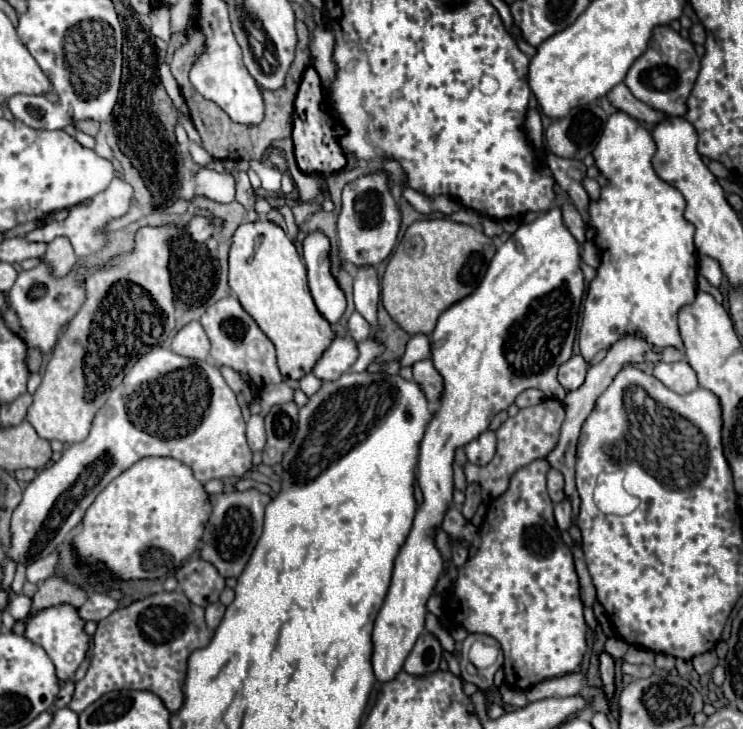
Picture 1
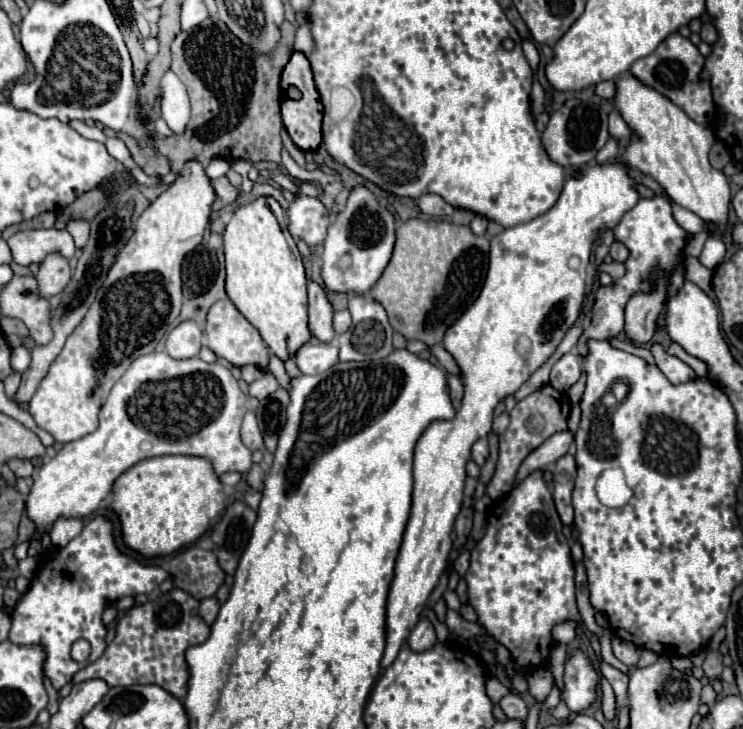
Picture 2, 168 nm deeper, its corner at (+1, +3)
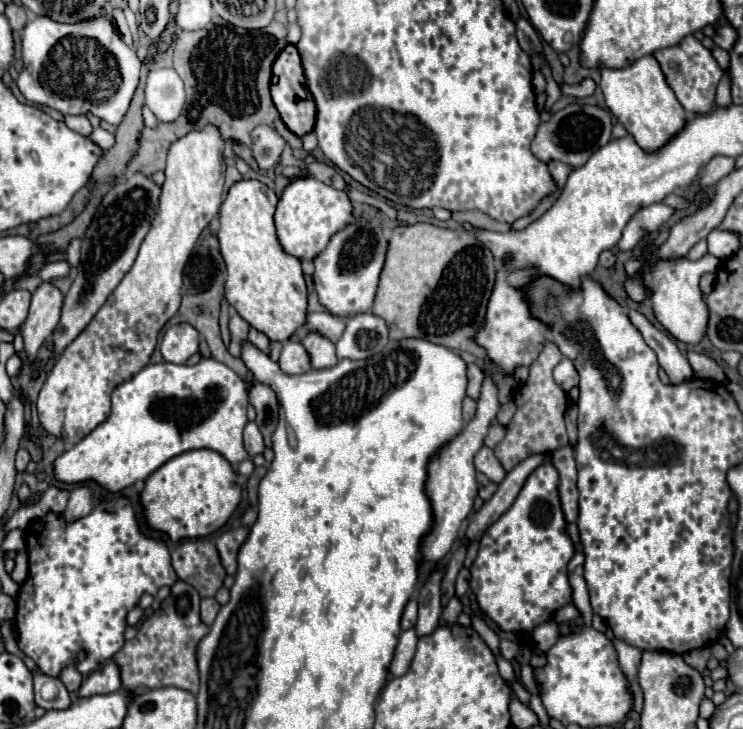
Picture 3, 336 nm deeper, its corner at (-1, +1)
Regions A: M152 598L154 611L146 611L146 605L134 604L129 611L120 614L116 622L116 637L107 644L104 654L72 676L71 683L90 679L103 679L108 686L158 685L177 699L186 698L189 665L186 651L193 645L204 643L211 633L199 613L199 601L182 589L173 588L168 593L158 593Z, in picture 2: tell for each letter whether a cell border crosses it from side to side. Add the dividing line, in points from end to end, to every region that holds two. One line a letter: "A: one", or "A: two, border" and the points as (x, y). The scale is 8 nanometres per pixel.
A: one

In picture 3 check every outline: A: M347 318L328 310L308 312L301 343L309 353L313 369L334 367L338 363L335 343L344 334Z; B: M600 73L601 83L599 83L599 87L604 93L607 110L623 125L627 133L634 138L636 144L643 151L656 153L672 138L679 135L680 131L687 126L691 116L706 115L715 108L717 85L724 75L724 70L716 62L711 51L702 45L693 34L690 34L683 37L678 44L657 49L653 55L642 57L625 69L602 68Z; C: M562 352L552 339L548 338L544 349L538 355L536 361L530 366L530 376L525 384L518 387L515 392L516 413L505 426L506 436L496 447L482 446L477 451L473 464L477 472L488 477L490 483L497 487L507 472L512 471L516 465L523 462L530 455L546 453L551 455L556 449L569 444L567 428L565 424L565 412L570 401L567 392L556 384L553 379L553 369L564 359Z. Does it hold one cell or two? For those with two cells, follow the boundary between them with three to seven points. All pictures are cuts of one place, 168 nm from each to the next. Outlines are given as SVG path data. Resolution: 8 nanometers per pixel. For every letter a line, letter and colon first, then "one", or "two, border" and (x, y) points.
A: two, border (304, 332), (319, 332), (327, 336), (334, 343)
B: two, border (653, 55), (652, 57), (659, 64), (659, 69), (663, 74), (665, 83), (689, 117)
C: two, border (493, 448), (495, 457), (507, 471)

